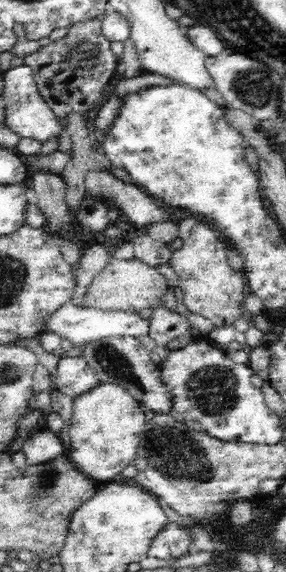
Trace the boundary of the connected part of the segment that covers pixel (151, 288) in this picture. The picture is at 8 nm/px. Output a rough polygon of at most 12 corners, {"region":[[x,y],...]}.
{"region":[[112,258],[82,307],[140,313],[168,288],[156,268]]}

